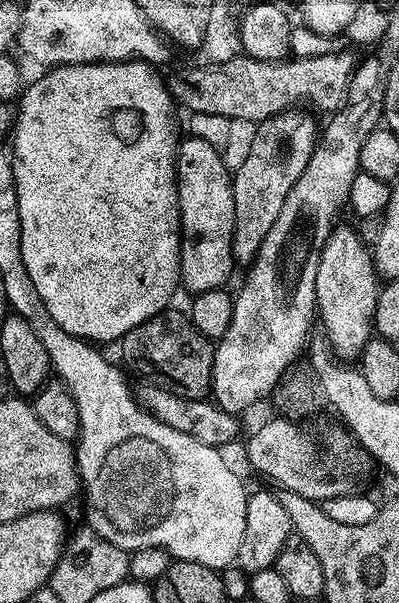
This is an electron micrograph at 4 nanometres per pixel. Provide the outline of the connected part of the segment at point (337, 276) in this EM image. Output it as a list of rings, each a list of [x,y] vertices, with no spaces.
[[[335,225],[320,252],[320,264],[316,268],[316,308],[321,322],[323,320],[326,324],[325,333],[330,335],[338,353],[348,360],[357,359],[366,342],[372,337],[379,289],[380,275],[374,265],[371,247],[367,246],[353,225]]]

